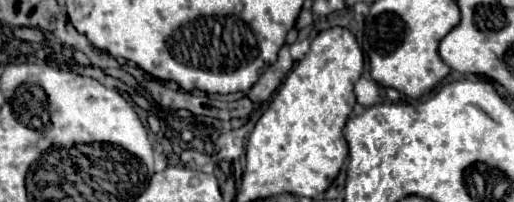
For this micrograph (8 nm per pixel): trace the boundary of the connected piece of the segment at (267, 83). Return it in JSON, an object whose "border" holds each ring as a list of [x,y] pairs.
{"border":[[[283,45],[279,51],[279,59],[275,65],[271,65],[261,77],[259,81],[249,89],[247,97],[253,103],[265,103],[269,101],[269,97],[275,93],[275,89],[281,85],[281,81],[285,79],[285,75],[291,71],[293,67],[293,59],[289,55],[289,45]]]}

